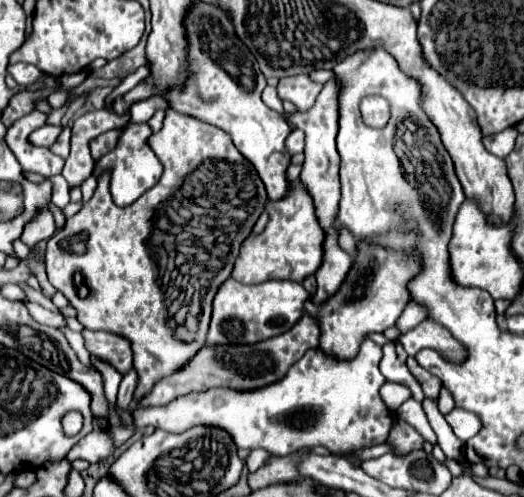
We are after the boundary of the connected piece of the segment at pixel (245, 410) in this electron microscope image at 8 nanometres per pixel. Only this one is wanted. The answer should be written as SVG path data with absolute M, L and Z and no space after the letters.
M429 320L421 322L407 334L401 334L399 342L387 342L383 346L383 358L381 346L371 340L363 342L355 360L337 360L322 354L318 347L309 349L301 360L289 368L283 380L267 384L267 388L235 392L233 388L219 386L207 388L207 392L179 396L179 400L173 400L163 408L135 408L135 428L141 430L141 426L147 428L151 424L155 428L179 434L187 428L209 424L231 434L237 448L263 448L275 456L287 456L305 446L325 446L333 456L347 458L351 464L359 466L361 460L355 456L355 452L387 442L387 436L393 428L395 416L379 396L379 388L383 386L385 378L389 382L405 384L413 392L421 392L417 378L405 364L407 354L415 356L421 348L435 348L447 356L447 360L453 358L459 362L463 358L463 346L459 346L443 326Z

